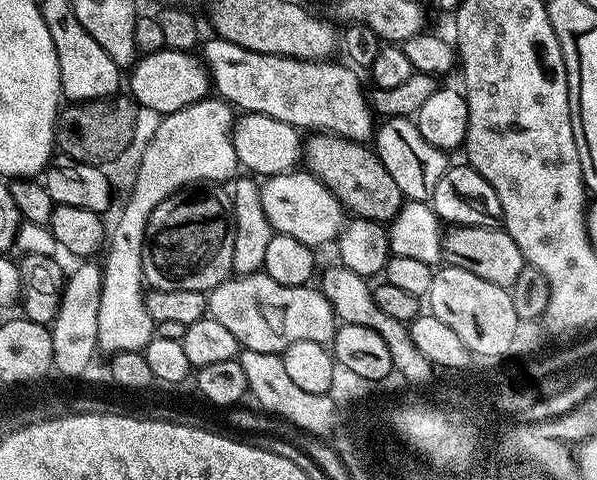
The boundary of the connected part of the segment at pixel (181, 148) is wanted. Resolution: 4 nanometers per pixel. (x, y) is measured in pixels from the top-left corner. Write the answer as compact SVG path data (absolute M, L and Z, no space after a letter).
M206 98L195 102L191 106L187 106L183 110L175 110L168 114L162 115L161 120L157 124L157 129L153 132L153 137L145 144L145 149L141 152L141 161L137 164L137 177L133 180L133 189L129 192L129 198L126 200L125 205L121 208L121 213L117 216L117 221L111 224L111 227L107 232L107 243L103 249L103 269L101 272L101 294L99 296L99 328L97 330L97 347L102 353L112 354L114 352L139 352L145 349L149 344L149 341L153 339L155 335L155 325L151 314L147 314L147 308L145 306L145 292L143 291L143 281L145 275L143 274L143 246L145 245L145 227L147 222L151 218L151 214L155 210L155 206L159 206L159 202L163 202L174 192L180 192L182 188L190 186L200 185L202 182L208 182L213 186L224 185L226 182L232 181L234 177L238 175L239 165L237 162L237 155L235 154L235 146L233 145L233 125L235 123L235 112L230 105L226 104L224 100L220 98Z

